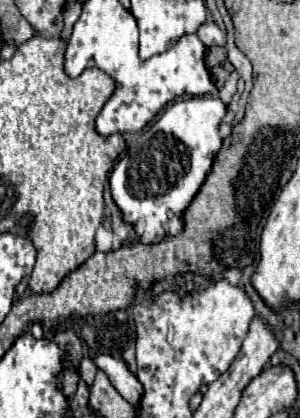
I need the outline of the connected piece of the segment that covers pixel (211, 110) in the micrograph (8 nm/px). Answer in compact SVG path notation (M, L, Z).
M203 95L203 97L191 97L191 99L181 99L175 101L165 109L165 113L147 129L139 135L139 139L129 147L125 157L119 159L115 165L109 185L111 185L111 195L117 203L117 207L123 213L123 219L129 223L139 223L143 233L139 233L139 239L143 243L155 243L161 241L163 237L177 235L183 229L183 209L191 203L199 187L203 185L211 163L221 149L221 137L219 137L219 123L225 117L225 103L215 97L215 95Z

